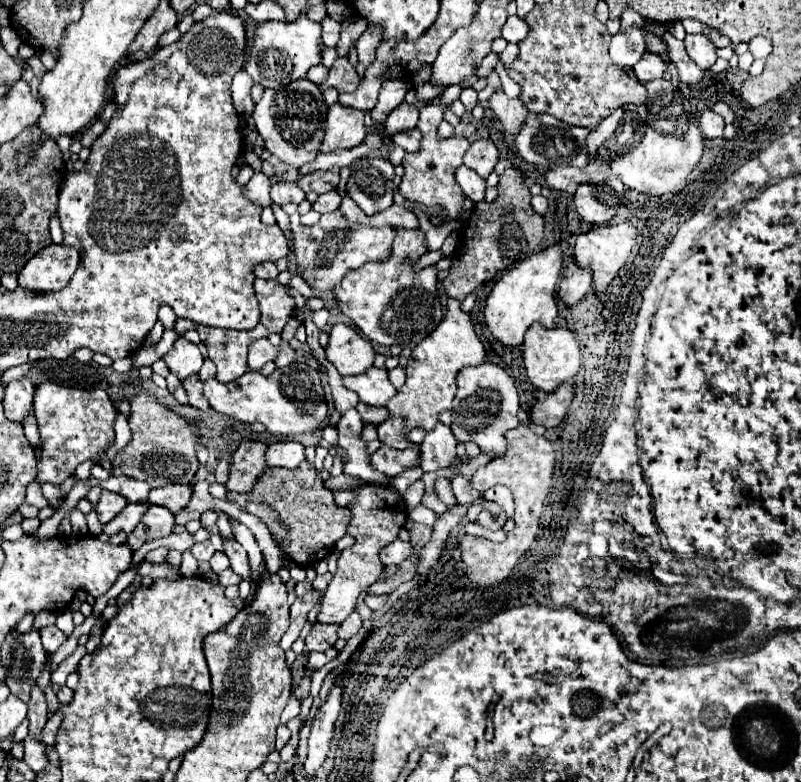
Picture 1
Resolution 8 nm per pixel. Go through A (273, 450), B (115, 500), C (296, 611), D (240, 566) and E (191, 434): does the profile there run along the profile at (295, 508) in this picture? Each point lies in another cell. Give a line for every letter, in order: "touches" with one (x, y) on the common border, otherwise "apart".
A: touches (285, 467)
B: apart
C: apart
D: apart
E: apart

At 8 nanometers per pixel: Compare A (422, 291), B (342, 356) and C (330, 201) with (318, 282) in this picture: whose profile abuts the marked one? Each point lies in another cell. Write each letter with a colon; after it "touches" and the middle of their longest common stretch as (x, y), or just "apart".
A: touches (366, 263)
B: apart
C: touches (329, 212)

